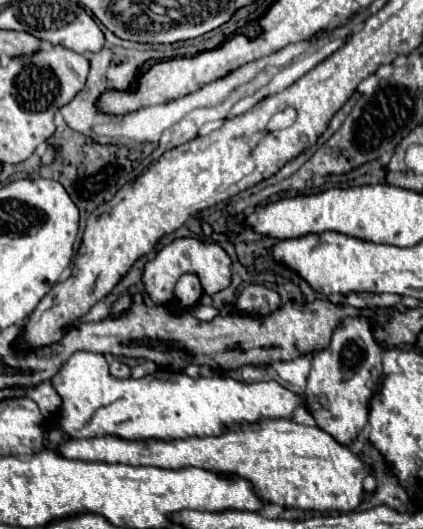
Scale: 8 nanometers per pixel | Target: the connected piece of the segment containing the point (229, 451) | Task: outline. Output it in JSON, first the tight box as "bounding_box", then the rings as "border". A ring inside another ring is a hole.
{"bounding_box":[57,419,371,511],"border":[[[267,419],[259,423],[241,423],[233,429],[225,431],[219,437],[189,437],[189,439],[173,439],[173,441],[121,441],[119,437],[101,437],[101,439],[67,439],[57,451],[63,457],[73,457],[81,461],[105,461],[105,463],[125,463],[125,465],[153,465],[163,469],[183,469],[183,467],[203,467],[215,473],[237,473],[241,477],[249,477],[253,487],[267,503],[289,505],[305,511],[355,511],[363,497],[363,479],[371,475],[371,469],[363,463],[361,453],[351,451],[349,445],[337,443],[329,433],[319,427],[309,427],[301,423],[293,423],[291,419]]]}

